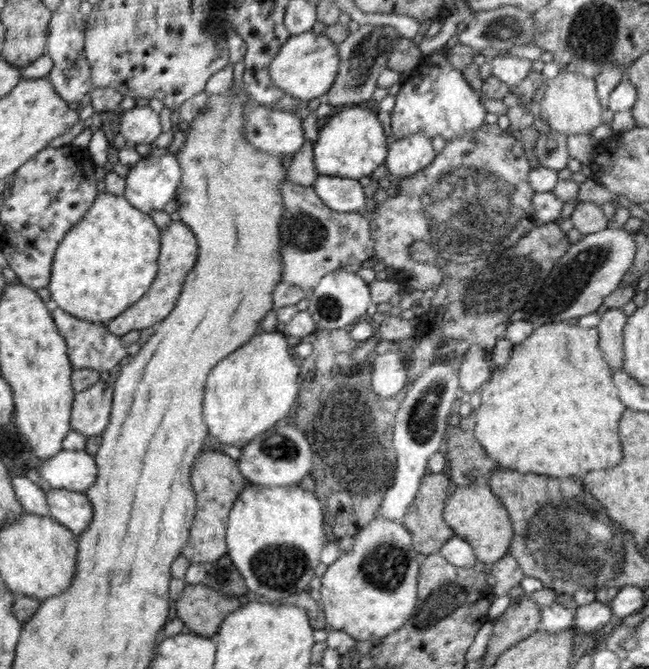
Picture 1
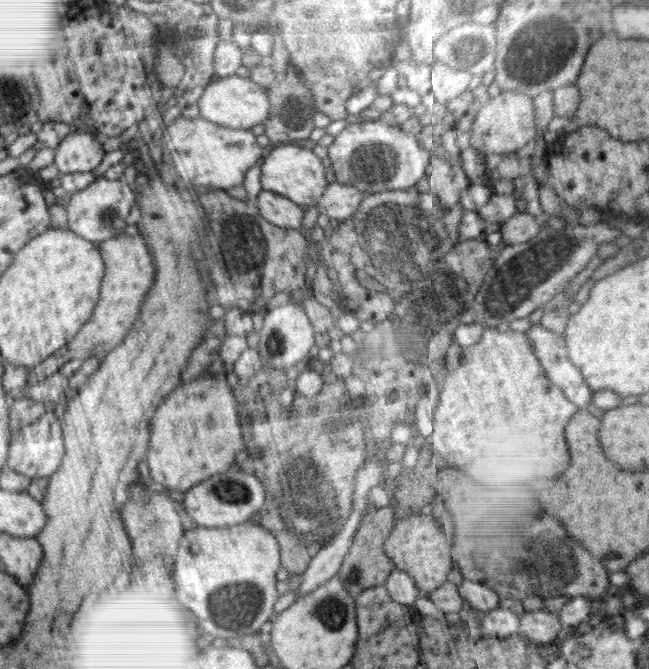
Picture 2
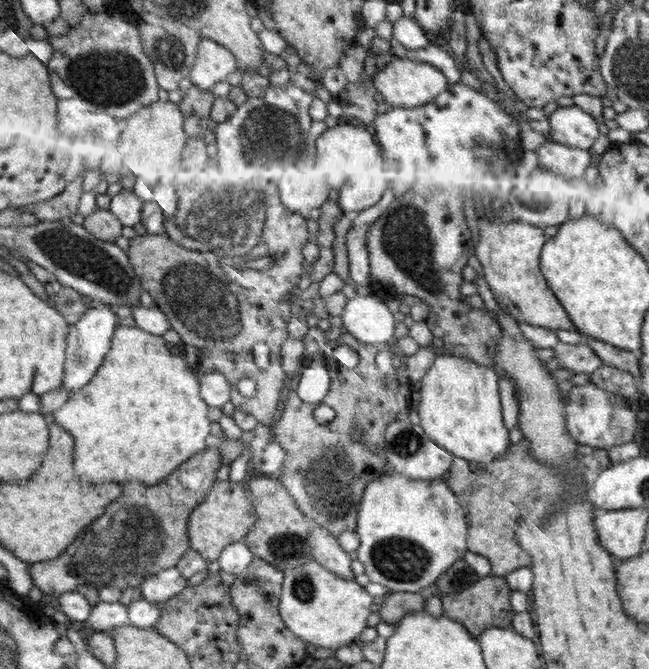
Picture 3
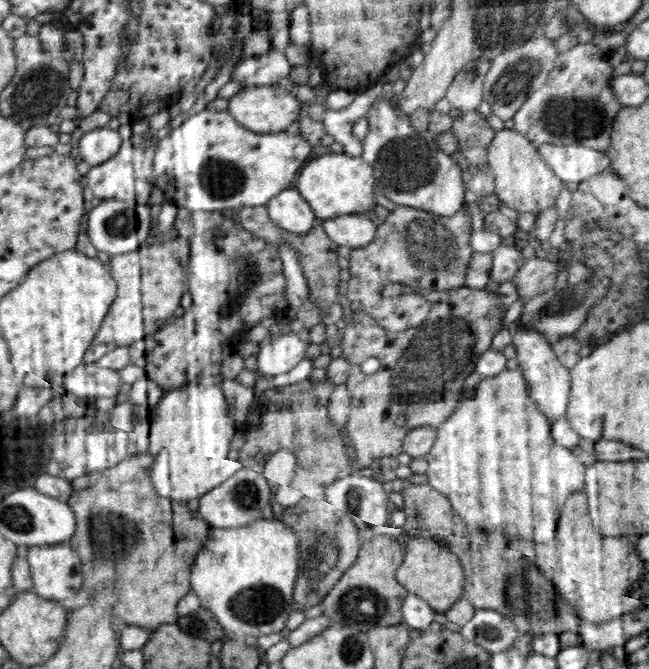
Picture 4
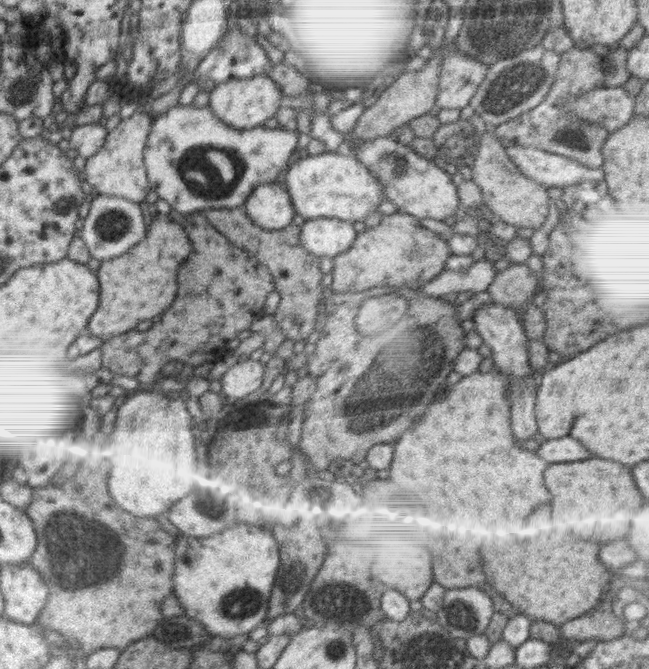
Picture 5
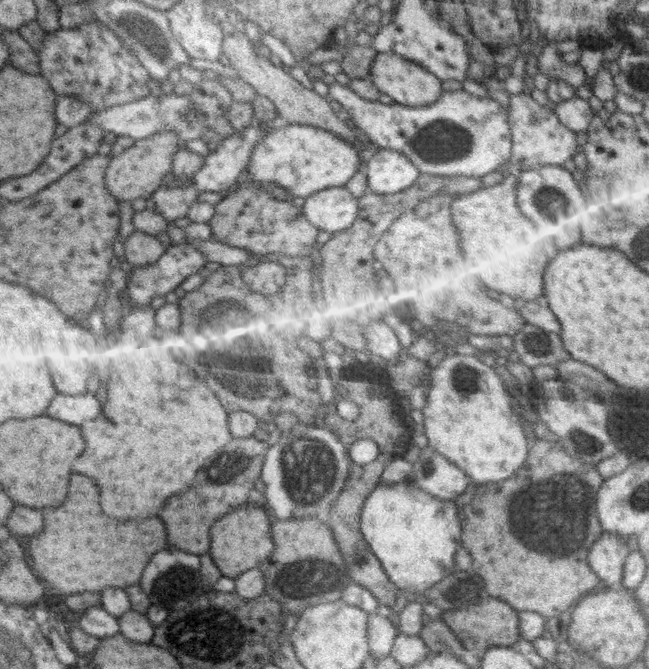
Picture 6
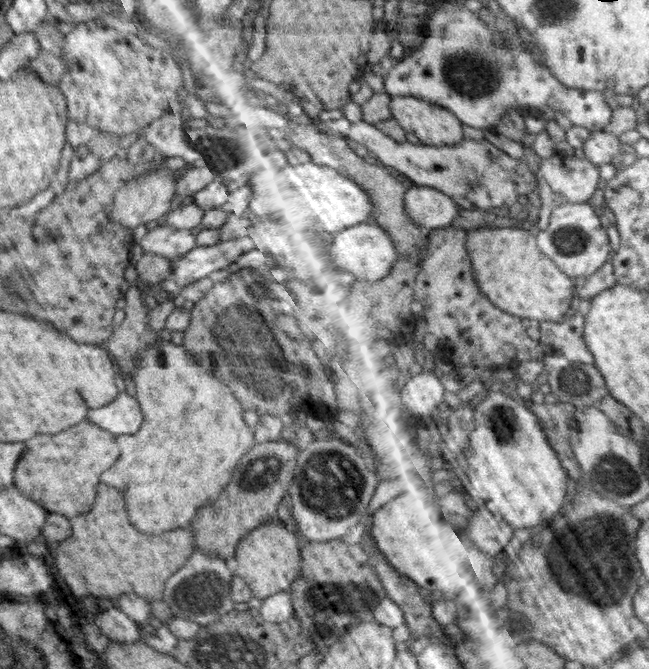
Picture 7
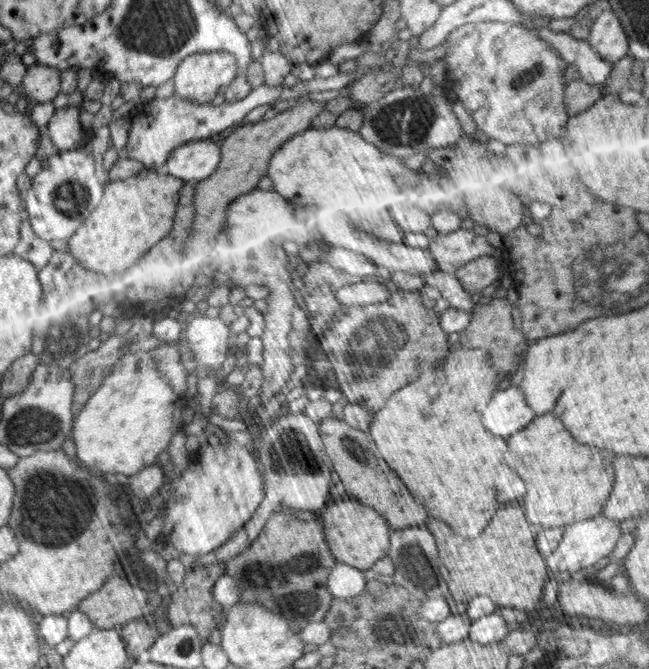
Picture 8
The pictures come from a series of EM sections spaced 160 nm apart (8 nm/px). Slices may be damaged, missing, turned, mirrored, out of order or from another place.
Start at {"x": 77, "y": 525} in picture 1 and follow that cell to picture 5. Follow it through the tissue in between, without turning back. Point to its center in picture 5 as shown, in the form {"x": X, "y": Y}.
{"x": 25, "y": 593}

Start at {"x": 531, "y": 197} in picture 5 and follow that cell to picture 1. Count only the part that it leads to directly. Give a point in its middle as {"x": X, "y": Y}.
{"x": 572, "y": 107}

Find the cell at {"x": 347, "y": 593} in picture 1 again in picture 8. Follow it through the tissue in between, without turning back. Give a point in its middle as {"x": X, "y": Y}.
{"x": 261, "y": 644}

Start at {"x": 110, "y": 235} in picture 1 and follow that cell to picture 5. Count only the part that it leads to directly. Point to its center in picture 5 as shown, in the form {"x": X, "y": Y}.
{"x": 29, "y": 326}

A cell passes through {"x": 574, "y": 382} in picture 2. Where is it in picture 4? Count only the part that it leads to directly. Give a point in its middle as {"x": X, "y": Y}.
{"x": 549, "y": 382}

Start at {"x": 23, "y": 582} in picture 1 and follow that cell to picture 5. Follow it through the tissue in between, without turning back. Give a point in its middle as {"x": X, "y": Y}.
{"x": 8, "y": 654}

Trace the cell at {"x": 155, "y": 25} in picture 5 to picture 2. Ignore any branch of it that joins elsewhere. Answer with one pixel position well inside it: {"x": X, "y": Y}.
{"x": 98, "y": 72}

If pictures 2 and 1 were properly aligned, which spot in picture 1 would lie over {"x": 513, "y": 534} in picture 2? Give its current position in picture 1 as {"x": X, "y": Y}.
{"x": 564, "y": 528}

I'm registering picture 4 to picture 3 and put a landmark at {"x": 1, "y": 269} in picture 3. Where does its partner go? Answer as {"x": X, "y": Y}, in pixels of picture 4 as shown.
{"x": 641, "y": 317}

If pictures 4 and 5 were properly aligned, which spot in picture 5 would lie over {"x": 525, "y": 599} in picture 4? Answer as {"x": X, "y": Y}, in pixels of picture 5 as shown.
{"x": 495, "y": 588}

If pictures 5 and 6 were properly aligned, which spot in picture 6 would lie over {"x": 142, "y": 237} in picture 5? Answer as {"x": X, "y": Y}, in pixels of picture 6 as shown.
{"x": 515, "y": 207}

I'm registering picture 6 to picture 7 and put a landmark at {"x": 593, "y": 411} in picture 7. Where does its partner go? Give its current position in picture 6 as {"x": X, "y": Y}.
{"x": 558, "y": 379}

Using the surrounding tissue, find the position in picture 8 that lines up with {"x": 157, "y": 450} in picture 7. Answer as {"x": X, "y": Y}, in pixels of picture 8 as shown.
{"x": 472, "y": 450}

